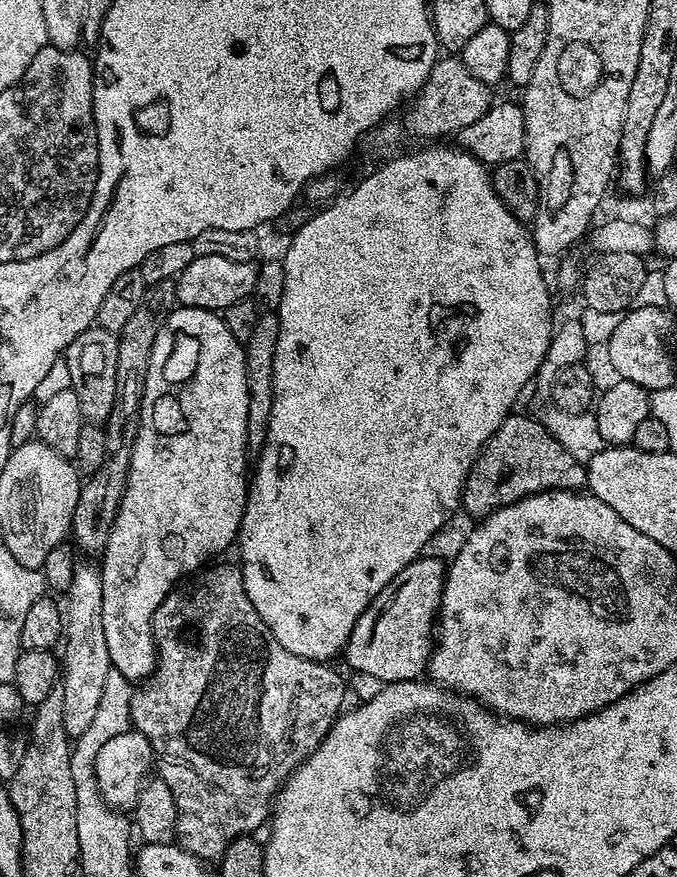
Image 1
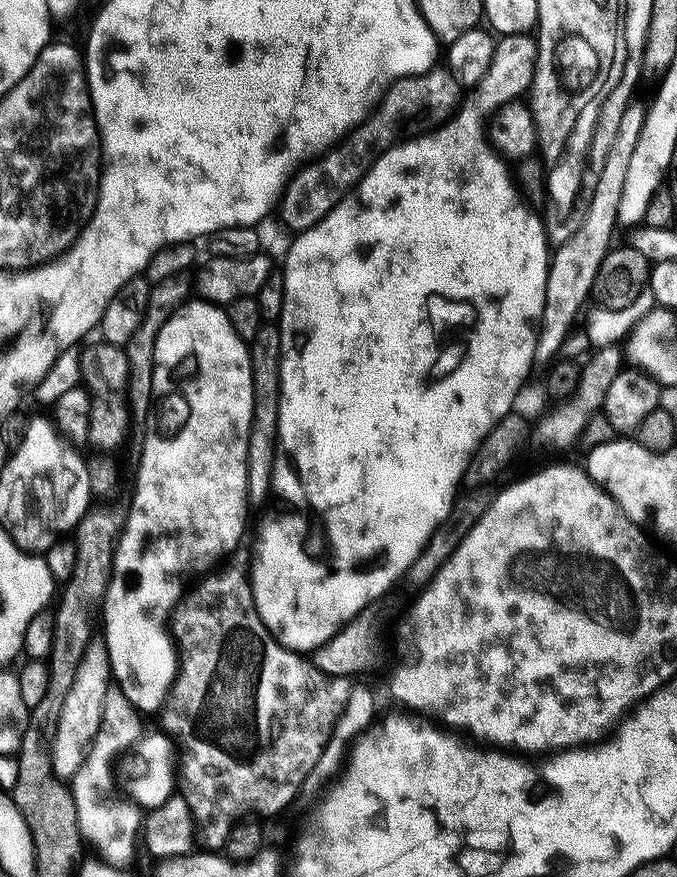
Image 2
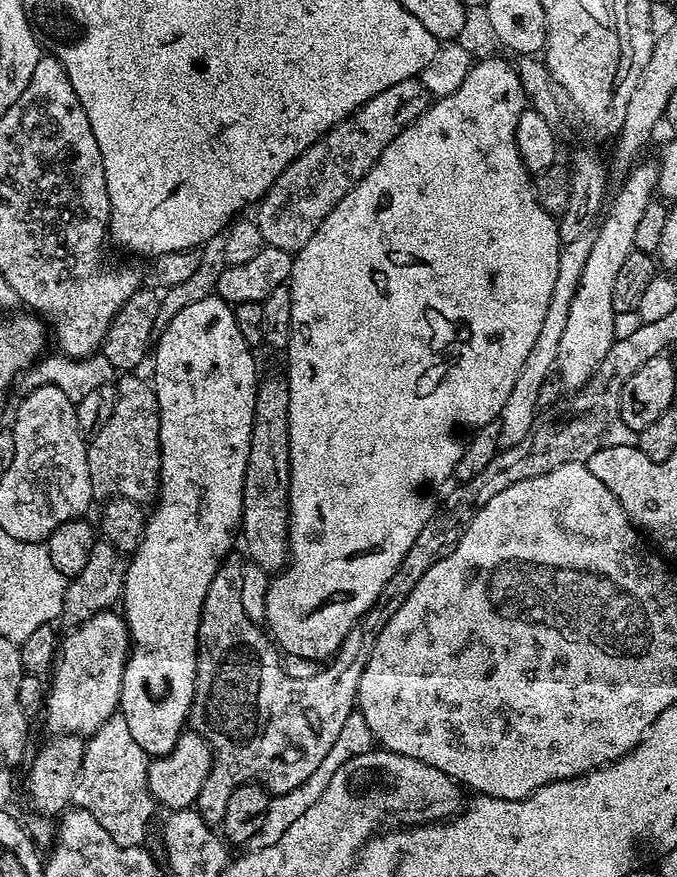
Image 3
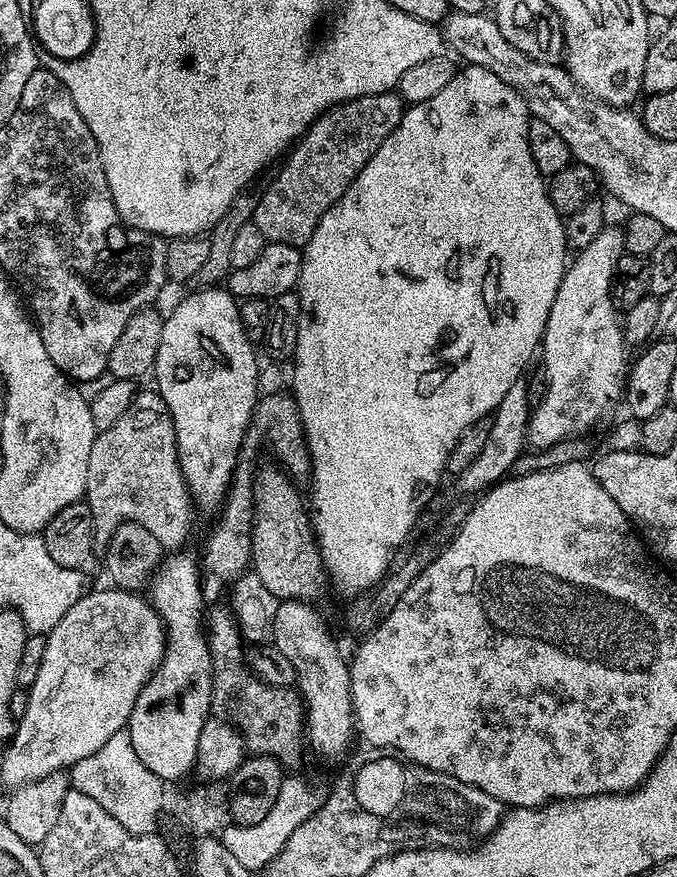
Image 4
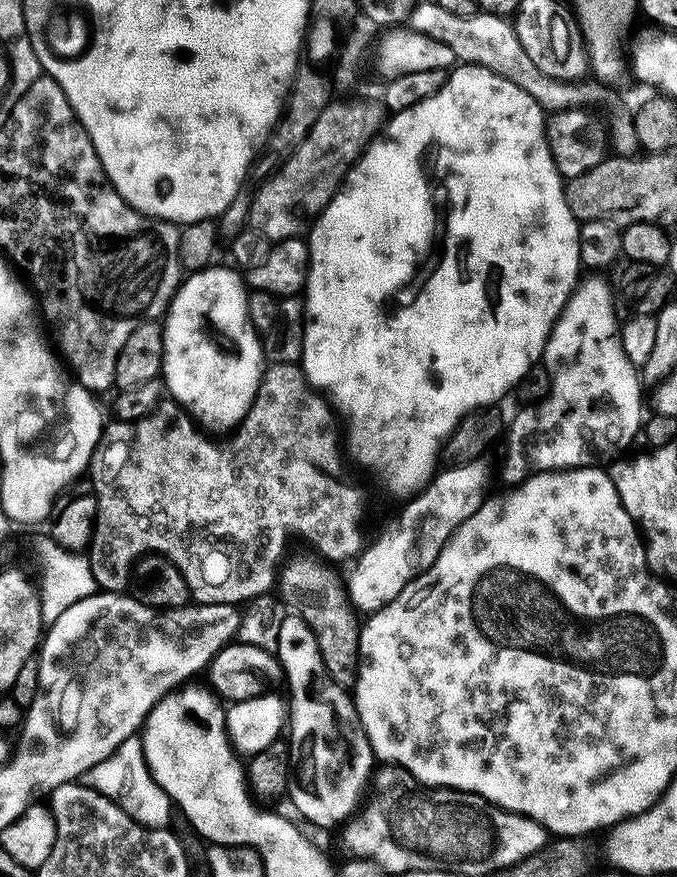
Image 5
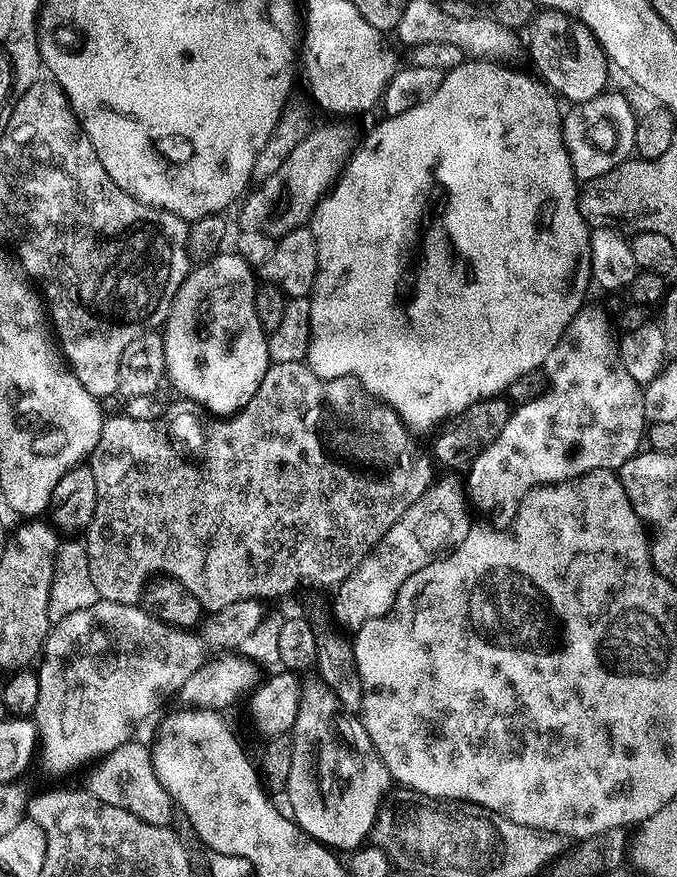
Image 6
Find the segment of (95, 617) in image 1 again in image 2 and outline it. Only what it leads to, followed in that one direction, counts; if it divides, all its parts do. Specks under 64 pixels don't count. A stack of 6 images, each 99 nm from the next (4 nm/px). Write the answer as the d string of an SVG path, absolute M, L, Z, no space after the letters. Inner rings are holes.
M94 638L90 641L82 660L80 660L72 687L66 694L61 710L56 714L54 722L56 730L52 744L50 740L50 755L52 757L52 770L60 779L72 779L81 768L88 749L92 747L93 738L97 736L97 730L101 724L103 702L110 687L110 681L111 664L108 648L103 639Z

